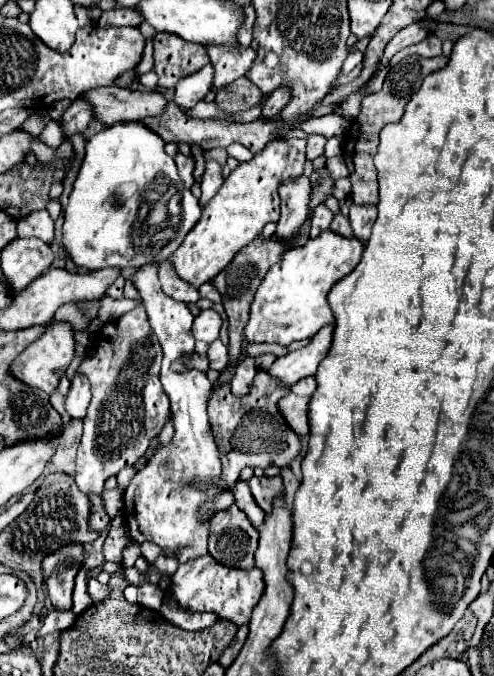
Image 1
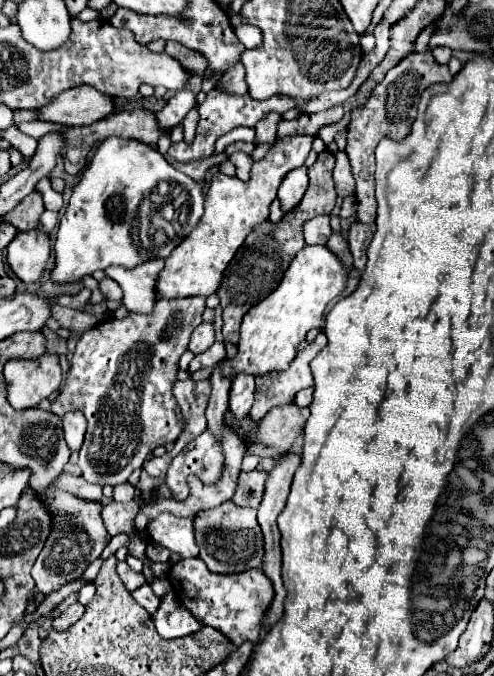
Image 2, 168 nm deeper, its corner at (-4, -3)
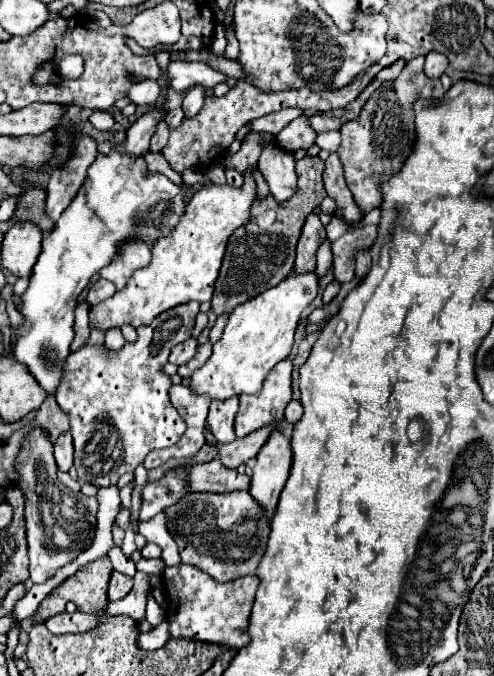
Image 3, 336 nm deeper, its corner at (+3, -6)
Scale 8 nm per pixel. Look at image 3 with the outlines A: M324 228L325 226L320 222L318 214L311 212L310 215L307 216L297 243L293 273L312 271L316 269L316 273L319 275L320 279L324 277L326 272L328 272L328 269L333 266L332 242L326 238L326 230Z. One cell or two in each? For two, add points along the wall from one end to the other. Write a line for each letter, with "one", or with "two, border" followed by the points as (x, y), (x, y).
A: two, border (326, 238), (317, 249), (316, 268)

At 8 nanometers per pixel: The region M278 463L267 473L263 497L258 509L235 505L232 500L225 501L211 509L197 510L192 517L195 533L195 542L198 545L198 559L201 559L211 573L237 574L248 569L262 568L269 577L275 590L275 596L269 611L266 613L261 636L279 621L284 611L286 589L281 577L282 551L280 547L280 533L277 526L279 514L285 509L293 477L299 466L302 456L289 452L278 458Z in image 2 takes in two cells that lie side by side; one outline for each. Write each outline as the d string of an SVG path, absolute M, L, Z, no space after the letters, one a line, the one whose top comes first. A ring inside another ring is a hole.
M290 450L289 452L280 456L278 460L279 461L277 465L275 465L275 467L273 467L271 471L267 473L267 480L265 480L263 497L261 498L261 503L259 504L258 508L258 522L260 529L263 532L265 550L262 571L265 573L265 575L267 575L267 577L269 577L269 580L272 582L273 588L275 590L275 596L271 607L266 613L261 636L266 635L267 630L269 630L270 627L276 623L276 621L279 621L284 611L286 589L283 585L283 580L281 577L282 551L280 547L280 533L277 526L277 519L279 518L279 514L283 512L283 509L285 509L293 477L295 476L295 472L297 472L299 466L301 466L302 456L297 455L297 453L292 453Z
M225 501L211 509L197 510L192 517L198 559L211 573L237 574L263 566L265 555L263 532L258 522L258 509L235 505Z

